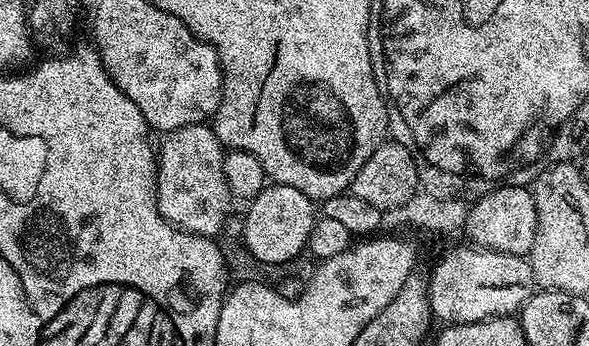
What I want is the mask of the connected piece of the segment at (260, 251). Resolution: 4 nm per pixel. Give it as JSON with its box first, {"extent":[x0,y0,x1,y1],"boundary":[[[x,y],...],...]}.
{"extent":[241,183,317,263],"boundary":[[[280,183],[278,185],[268,185],[257,198],[250,200],[251,207],[243,219],[244,231],[241,238],[242,245],[247,246],[247,251],[259,263],[287,263],[290,259],[295,259],[299,254],[304,254],[309,233],[313,229],[317,218],[316,204],[301,189],[293,189],[289,185]]]}

